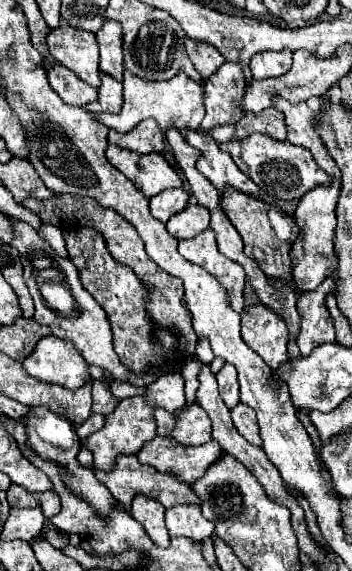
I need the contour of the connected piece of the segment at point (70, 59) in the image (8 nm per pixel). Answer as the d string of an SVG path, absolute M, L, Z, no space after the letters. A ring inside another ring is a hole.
M61 19L61 25L49 31L47 47L57 63L71 69L91 87L99 87L99 49L93 33L71 27Z

